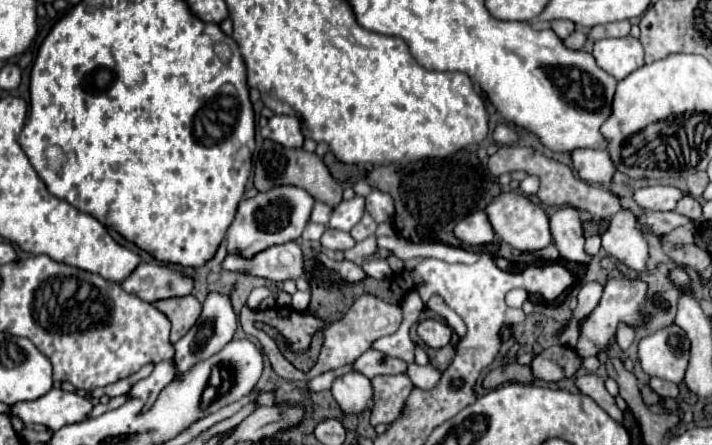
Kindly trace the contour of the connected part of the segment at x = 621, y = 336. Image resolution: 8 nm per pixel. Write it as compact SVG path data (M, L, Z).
M618 323L618 327L616 327L616 341L618 341L620 349L626 351L632 345L632 341L634 341L634 329L630 325L626 325L626 323Z

